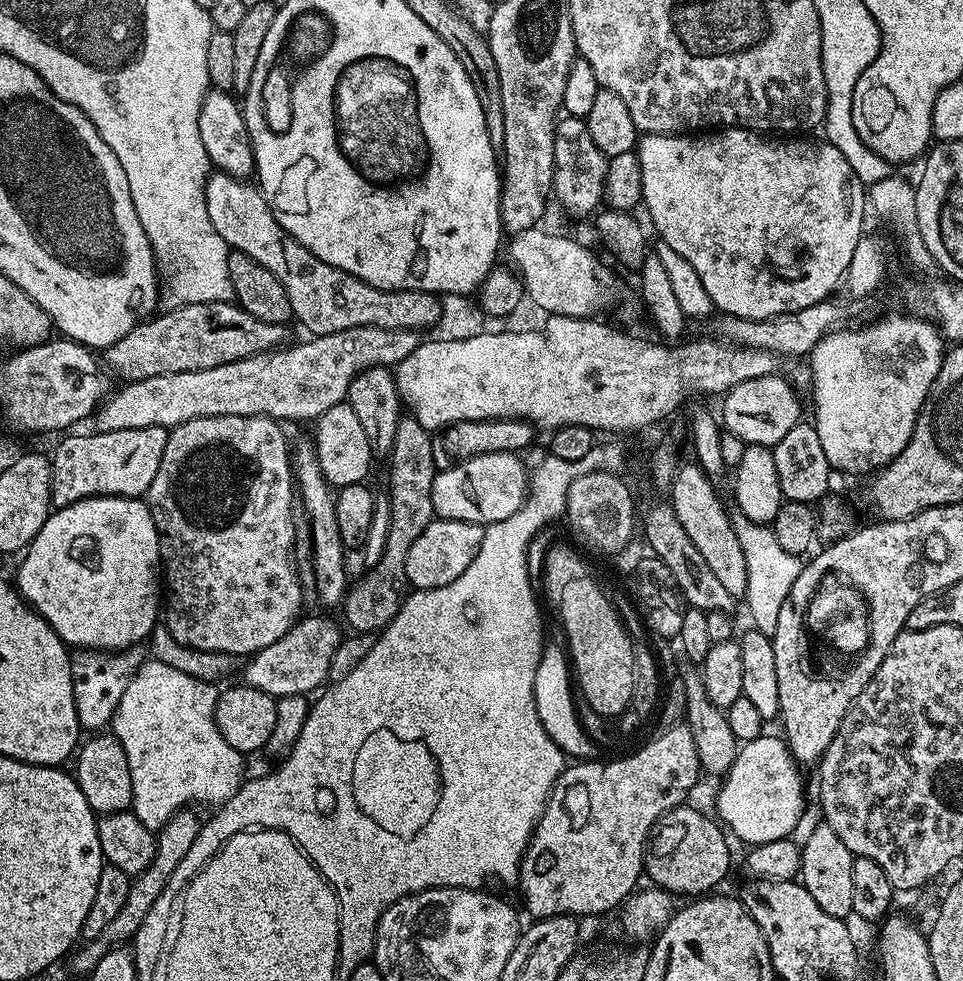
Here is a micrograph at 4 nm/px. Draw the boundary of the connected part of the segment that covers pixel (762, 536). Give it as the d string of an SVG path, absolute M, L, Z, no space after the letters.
M738 510L731 513L731 518L734 534L738 534L738 546L742 546L742 554L746 557L746 590L742 600L748 603L751 627L771 637L778 626L778 610L782 610L782 602L786 602L786 594L790 594L790 586L794 586L800 573L801 557L782 550L771 526L750 522L750 518Z

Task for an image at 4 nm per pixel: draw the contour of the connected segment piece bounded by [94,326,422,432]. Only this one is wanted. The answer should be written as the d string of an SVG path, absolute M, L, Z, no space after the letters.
M354 326L350 330L304 339L308 340L293 348L260 352L210 370L158 374L154 378L125 383L120 386L124 388L117 387L96 409L95 431L138 430L146 426L171 430L182 422L207 416L268 416L277 422L315 422L330 406L345 403L350 382L354 382L359 372L401 364L422 342L420 332L378 326Z

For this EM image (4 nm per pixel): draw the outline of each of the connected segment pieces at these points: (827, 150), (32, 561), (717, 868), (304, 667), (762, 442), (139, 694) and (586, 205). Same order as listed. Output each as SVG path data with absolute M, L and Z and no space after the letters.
M722 128L708 130L703 134L669 134L667 132L649 132L639 137L634 149L638 162L642 166L642 201L648 207L648 216L656 227L659 239L670 250L682 254L694 270L698 270L698 278L702 278L702 286L706 286L706 294L710 294L713 309L726 316L765 320L787 312L801 312L806 306L821 304L829 299L835 288L841 287L848 275L850 258L854 258L854 246L858 246L861 236L865 235L864 212L866 216L866 185L854 174L850 162L836 147L830 146L823 139L812 138L773 138L768 134L749 132L747 128Z
M92 496L89 500L79 500L65 508L57 508L46 518L42 530L28 545L23 553L24 561L16 572L14 587L26 603L31 604L48 625L62 638L64 643L76 650L127 650L144 643L151 637L153 628L157 627L158 617L162 612L162 561L160 559L160 539L154 526L147 503L143 499L131 496Z
M687 806L671 808L657 822L651 836L648 837L648 847L644 853L644 872L653 885L663 888L669 894L684 898L700 898L711 893L728 876L728 867L732 864L732 852L728 849L729 837L725 829L711 815L704 815Z
M307 616L297 620L292 629L278 638L278 642L247 657L243 680L247 687L270 694L273 698L308 696L329 679L331 658L340 646L342 633L334 621L324 616Z
M773 374L754 378L750 382L742 382L739 388L731 388L730 391L723 393L723 431L729 436L742 438L747 445L757 444L763 448L775 448L778 442L782 442L782 438L786 438L786 433L802 420L800 400L795 392L797 389L793 381L788 380L783 380L780 374Z
M151 658L145 659L144 663L132 673L130 686L126 686L126 690L122 693L122 700L118 702L118 708L114 710L112 715L110 732L111 735L116 737L116 741L120 743L122 750L126 750L126 762L130 766L130 782L132 783L131 811L136 813L137 818L146 827L159 830L163 828L164 823L175 812L187 809L189 806L196 806L192 804L222 805L240 789L241 783L246 776L246 773L244 773L245 757L238 750L234 750L234 746L230 746L230 742L226 742L226 738L222 738L222 730L218 730L216 725L217 695L218 688L215 683L199 680L198 678L190 678L190 674L182 674L182 670L174 670L174 666L166 666L166 662L158 662Z
M567 114L557 119L554 134L554 166L556 169L552 179L552 191L555 203L557 200L572 216L591 217L604 200L608 157L602 150L598 150L598 146L594 146L587 119Z

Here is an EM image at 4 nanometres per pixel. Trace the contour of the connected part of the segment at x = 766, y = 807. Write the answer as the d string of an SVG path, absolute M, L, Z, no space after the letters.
M765 734L743 741L730 770L724 773L716 789L714 812L719 823L747 846L789 839L804 816L801 769L792 759L787 743L779 735L776 736Z

